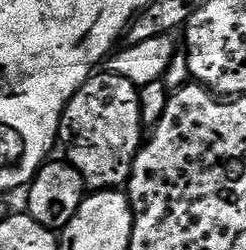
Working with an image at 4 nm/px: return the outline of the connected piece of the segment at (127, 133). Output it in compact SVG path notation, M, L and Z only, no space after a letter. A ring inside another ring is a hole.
M97 72L85 81L83 88L79 88L79 92L75 92L75 96L67 104L61 117L59 135L63 146L65 142L64 157L80 172L90 191L116 190L124 187L132 176L133 161L137 158L137 151L143 145L141 94L142 91L131 80L108 72Z

